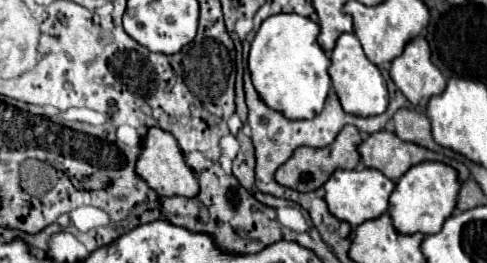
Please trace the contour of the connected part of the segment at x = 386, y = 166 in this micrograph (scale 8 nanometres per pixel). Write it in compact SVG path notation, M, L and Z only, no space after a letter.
M390 130L370 134L368 140L360 144L360 156L368 168L374 166L394 182L420 162L440 160L438 152L420 148L418 144L412 142L404 142Z

